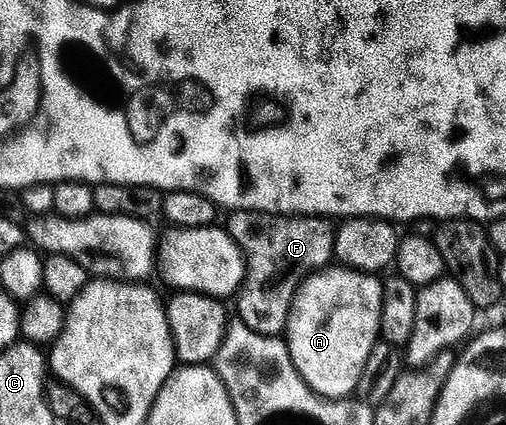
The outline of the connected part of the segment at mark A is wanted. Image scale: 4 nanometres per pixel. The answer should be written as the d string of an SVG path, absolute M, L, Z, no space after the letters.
M328 267L313 276L308 277L302 285L299 286L299 293L295 297L295 302L291 304L291 319L289 322L289 332L286 334L285 340L291 351L291 358L297 367L297 371L305 379L308 387L319 394L320 397L326 397L329 401L337 401L347 399L358 390L359 380L365 371L365 363L369 363L369 355L373 355L373 347L379 344L381 334L381 311L383 310L383 281L378 276L369 273L359 273L355 269L346 267Z

